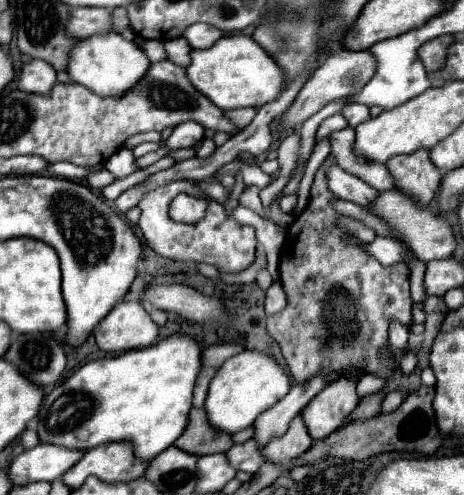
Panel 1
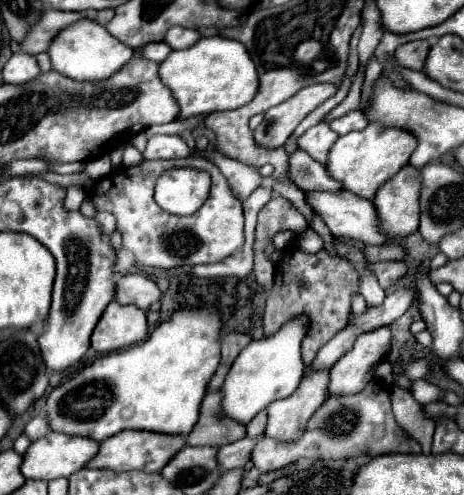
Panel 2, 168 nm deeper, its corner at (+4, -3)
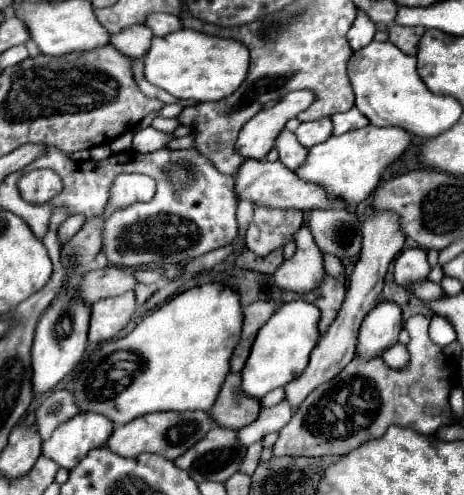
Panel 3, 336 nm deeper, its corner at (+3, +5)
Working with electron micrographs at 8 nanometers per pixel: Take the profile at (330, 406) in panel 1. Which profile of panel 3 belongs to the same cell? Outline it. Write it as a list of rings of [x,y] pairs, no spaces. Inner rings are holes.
[[[394,302],[378,304],[378,308],[368,312],[368,316],[360,326],[356,356],[370,360],[382,354],[386,348],[398,342],[400,330],[402,330],[402,314],[398,304]]]

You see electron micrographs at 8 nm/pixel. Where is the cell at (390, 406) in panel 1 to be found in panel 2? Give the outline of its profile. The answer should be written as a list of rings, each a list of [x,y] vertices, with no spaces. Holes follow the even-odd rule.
[[[417,380],[413,386],[411,386],[411,394],[415,396],[415,400],[419,402],[419,404],[429,404],[429,402],[439,402],[441,398],[443,398],[443,394],[445,394],[445,390],[443,388],[439,388],[439,386],[435,386],[435,384],[431,384],[431,382],[427,382],[427,380]]]

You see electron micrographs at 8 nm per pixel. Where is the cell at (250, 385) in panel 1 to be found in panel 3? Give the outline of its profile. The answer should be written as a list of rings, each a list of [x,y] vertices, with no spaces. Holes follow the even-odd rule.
[[[294,300],[288,304],[282,304],[270,320],[260,328],[256,334],[256,340],[250,348],[250,356],[242,368],[242,390],[260,400],[274,388],[282,388],[288,382],[296,380],[304,368],[308,366],[308,358],[312,348],[318,342],[318,318],[320,310],[304,300]]]

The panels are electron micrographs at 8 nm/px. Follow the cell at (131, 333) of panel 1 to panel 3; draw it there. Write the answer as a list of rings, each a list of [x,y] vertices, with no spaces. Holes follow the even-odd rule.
[[[126,292],[122,296],[108,300],[98,300],[96,304],[92,304],[88,342],[104,342],[116,338],[118,332],[126,328],[134,312],[136,312],[134,292]]]

